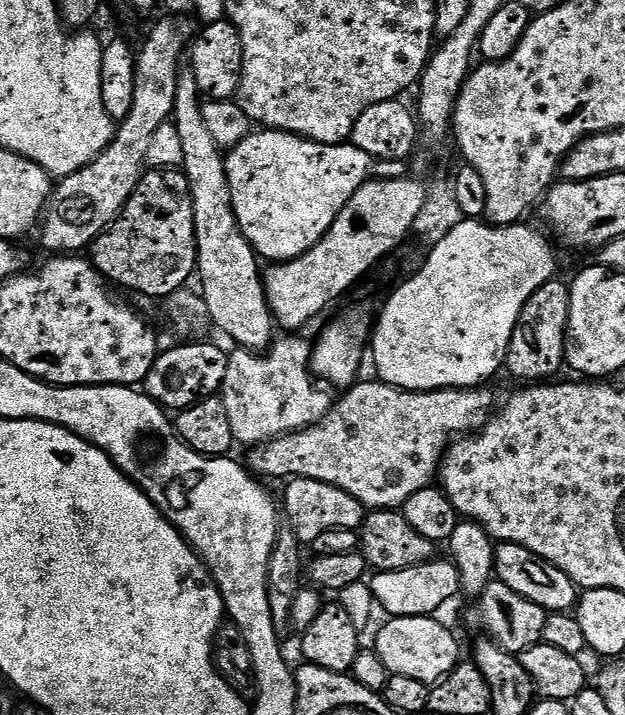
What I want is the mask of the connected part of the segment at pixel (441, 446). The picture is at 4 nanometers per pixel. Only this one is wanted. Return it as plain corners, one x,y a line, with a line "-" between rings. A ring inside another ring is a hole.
375,379
363,382
357,382
347,391
344,396
333,403
330,411
324,415
319,424
311,424
309,428
303,428
297,432
287,432
284,436
279,436
273,440
268,440
264,444
257,444
249,447
248,460
246,464
249,469
257,477
273,476
281,482
287,481
289,478
297,480
317,480
318,482
326,482
330,486
338,486
338,490
346,490
346,494
350,494
360,504
364,505
368,510
379,510
381,508
390,508
393,510
403,509
404,503
410,498
410,494
414,494
418,490
429,487
437,479
440,462
447,452
449,444
453,443
457,438
463,438
474,432
497,407
498,399
494,393
488,389
488,386
477,386
474,388
440,388
437,392
407,392
401,388
395,388
383,382
377,382

